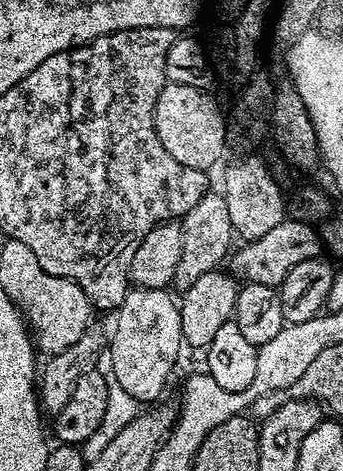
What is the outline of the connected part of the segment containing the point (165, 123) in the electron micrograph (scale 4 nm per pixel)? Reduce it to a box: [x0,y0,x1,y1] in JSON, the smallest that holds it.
[155,83,228,172]

